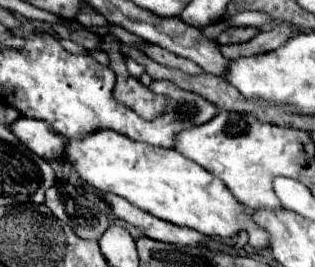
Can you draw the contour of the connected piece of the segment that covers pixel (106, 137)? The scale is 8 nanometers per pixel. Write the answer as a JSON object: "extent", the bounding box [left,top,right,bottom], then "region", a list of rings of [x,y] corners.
{"extent":[62,130,270,250],"region":[[[100,130],[84,140],[68,140],[62,160],[70,162],[78,170],[80,178],[96,190],[118,194],[166,222],[218,238],[230,238],[246,232],[248,244],[254,250],[266,250],[270,244],[266,230],[262,230],[254,222],[252,212],[242,208],[230,190],[226,190],[226,184],[176,150],[132,142],[118,132]]]}

